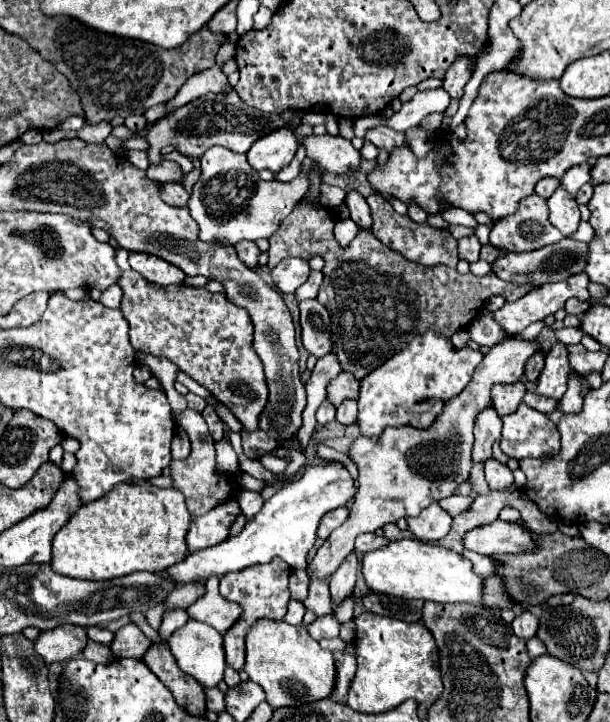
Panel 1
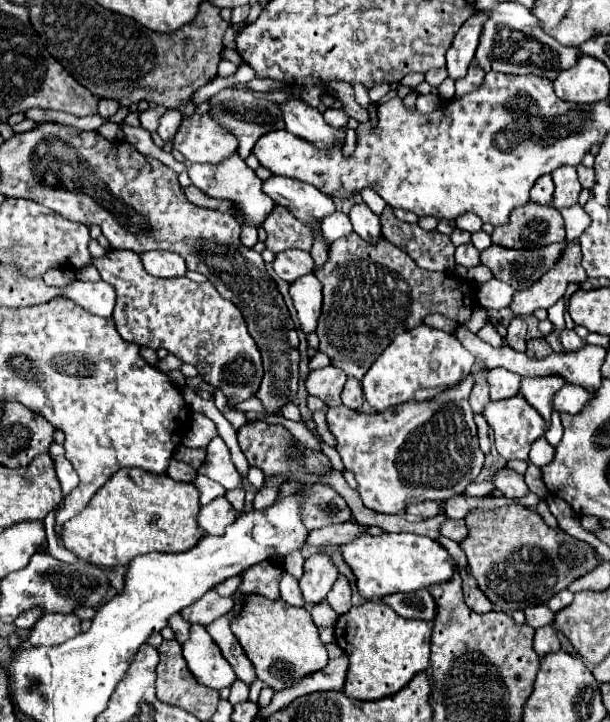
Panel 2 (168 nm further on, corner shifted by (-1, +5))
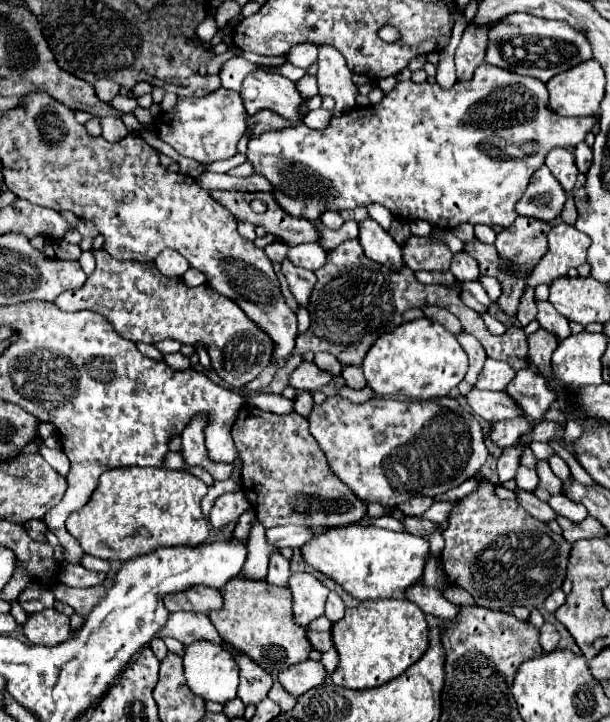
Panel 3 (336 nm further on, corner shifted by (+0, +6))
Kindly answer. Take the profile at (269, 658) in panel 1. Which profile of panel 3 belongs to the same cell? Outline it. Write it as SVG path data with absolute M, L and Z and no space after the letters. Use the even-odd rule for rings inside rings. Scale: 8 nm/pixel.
M236 578L228 582L228 586L224 586L222 596L224 608L214 612L210 620L224 642L236 646L240 652L248 654L256 664L272 674L278 674L280 670L288 670L290 666L308 660L312 644L306 634L308 630L294 622L290 590L268 586L266 580L252 582Z

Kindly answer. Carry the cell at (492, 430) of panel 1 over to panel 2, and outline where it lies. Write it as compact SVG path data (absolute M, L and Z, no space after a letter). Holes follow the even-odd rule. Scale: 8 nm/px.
M477 369L471 375L475 379L475 385L473 385L473 391L469 395L469 403L471 403L471 409L475 413L483 413L483 407L491 401L489 399L489 385L485 383L485 369Z

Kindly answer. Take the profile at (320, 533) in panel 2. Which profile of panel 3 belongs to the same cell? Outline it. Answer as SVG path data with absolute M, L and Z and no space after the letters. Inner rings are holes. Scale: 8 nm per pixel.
M274 526L266 530L266 540L278 548L300 548L312 538L316 538L316 532L308 526Z

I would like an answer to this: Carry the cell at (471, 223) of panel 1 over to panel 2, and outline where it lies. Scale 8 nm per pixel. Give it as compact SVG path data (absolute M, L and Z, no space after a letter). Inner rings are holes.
M469 213L457 217L455 223L457 223L457 227L461 227L461 229L465 229L465 231L469 231L469 233L481 231L481 225L483 225L483 221L477 219L477 215L469 215Z

